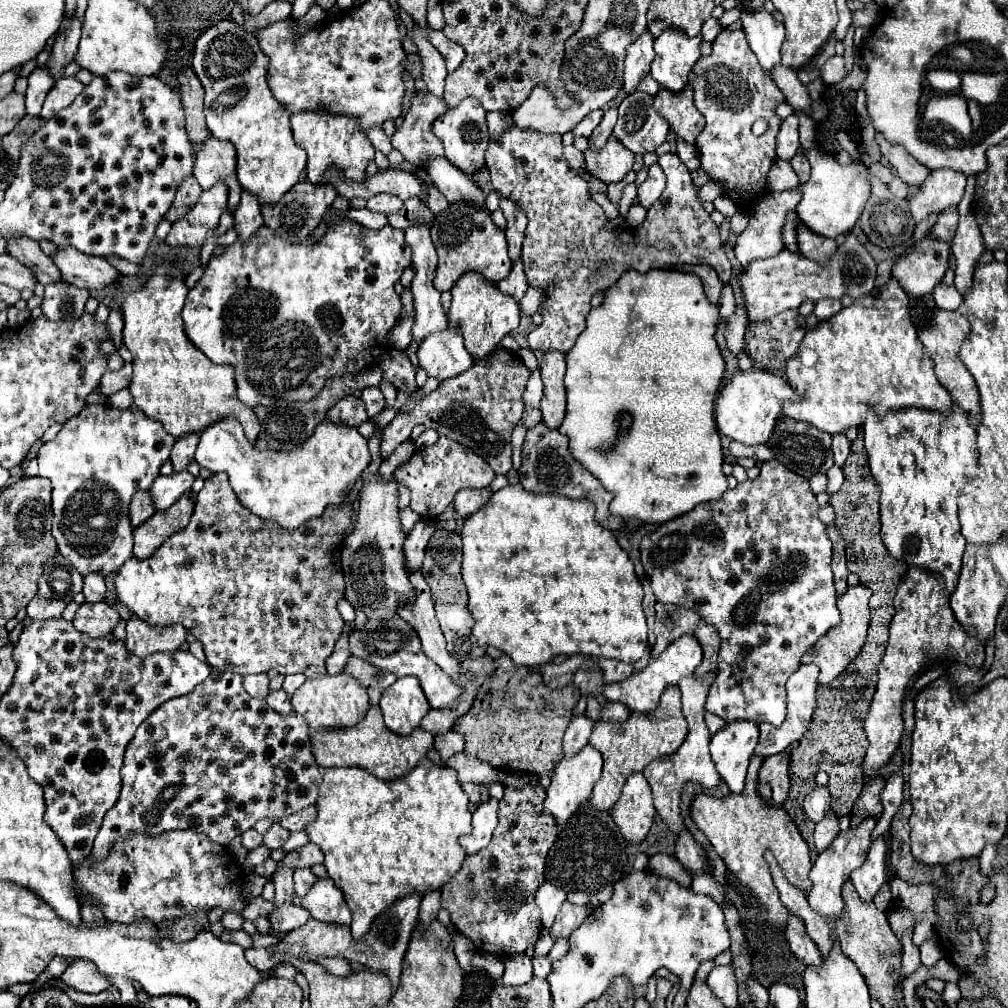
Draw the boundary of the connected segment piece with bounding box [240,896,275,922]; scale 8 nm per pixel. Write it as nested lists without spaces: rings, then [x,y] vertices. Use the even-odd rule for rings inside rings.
[[[260,896],[252,898],[246,907],[241,911],[242,917],[252,922],[260,916],[267,916],[268,913],[274,908],[273,901],[266,901]]]

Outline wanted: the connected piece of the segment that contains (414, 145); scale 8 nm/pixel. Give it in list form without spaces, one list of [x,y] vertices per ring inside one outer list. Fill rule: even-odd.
[[[416,93],[392,137],[392,147],[416,167],[424,167],[432,157],[444,157],[444,147],[432,133],[432,123],[444,115],[446,109],[444,99],[434,99],[432,93]]]

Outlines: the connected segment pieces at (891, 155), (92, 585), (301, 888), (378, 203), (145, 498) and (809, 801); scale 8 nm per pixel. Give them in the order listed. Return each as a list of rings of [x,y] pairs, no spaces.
[[[876,133],[876,143],[880,145],[882,155],[890,161],[890,165],[894,165],[898,169],[898,177],[904,183],[908,183],[912,187],[920,187],[924,183],[924,179],[928,177],[930,171],[922,163],[918,163],[904,147],[894,145],[894,143],[888,143],[882,137],[882,133]]]
[[[86,575],[84,577],[84,589],[82,589],[86,603],[98,603],[104,601],[104,593],[106,593],[106,585],[104,585],[104,577],[102,575]]]
[[[296,869],[294,871],[294,885],[296,885],[296,893],[300,897],[304,897],[312,889],[314,883],[316,883],[316,875],[312,875],[310,869]]]
[[[378,193],[372,199],[368,199],[368,209],[370,211],[378,211],[378,213],[392,215],[400,207],[402,207],[402,201],[396,199],[396,195],[388,195],[388,193]]]
[[[138,491],[138,493],[132,497],[130,509],[128,509],[130,523],[132,523],[134,527],[138,527],[140,523],[144,523],[146,519],[150,519],[152,515],[154,515],[154,507],[152,507],[152,499],[150,499],[148,491]]]
[[[814,787],[804,799],[804,811],[812,821],[822,821],[830,811],[830,793],[826,787]]]

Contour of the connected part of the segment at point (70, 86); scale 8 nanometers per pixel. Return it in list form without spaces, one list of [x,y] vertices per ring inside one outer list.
[[[62,77],[62,79],[58,79],[54,83],[54,87],[50,89],[46,101],[44,101],[40,117],[42,119],[52,119],[60,109],[68,107],[82,91],[84,91],[84,85],[76,77]]]

